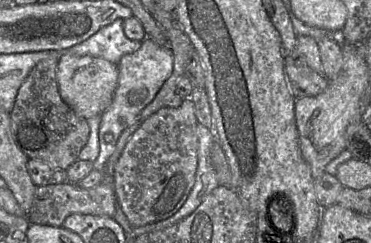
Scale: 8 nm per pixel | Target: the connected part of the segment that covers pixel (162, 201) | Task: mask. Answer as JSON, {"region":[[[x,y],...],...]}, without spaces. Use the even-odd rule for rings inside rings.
{"region":[[[190,97],[177,108],[163,107],[144,120],[113,169],[116,200],[131,226],[158,222],[176,213],[194,185],[197,162],[197,119]]]}

